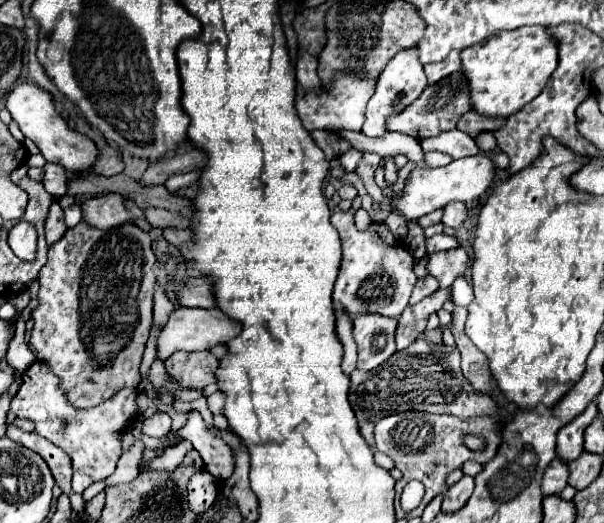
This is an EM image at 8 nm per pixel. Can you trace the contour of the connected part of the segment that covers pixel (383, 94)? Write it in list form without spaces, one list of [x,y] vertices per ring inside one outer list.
[[[404,49],[400,51],[396,57],[392,57],[388,61],[388,65],[384,67],[384,71],[378,77],[378,87],[376,93],[372,95],[372,99],[368,101],[368,109],[366,109],[366,123],[362,127],[362,133],[366,137],[380,137],[386,133],[384,129],[384,121],[386,117],[390,117],[392,113],[400,113],[404,111],[404,107],[408,107],[410,103],[414,103],[420,93],[426,89],[426,77],[422,71],[420,61],[416,61],[416,49]]]

